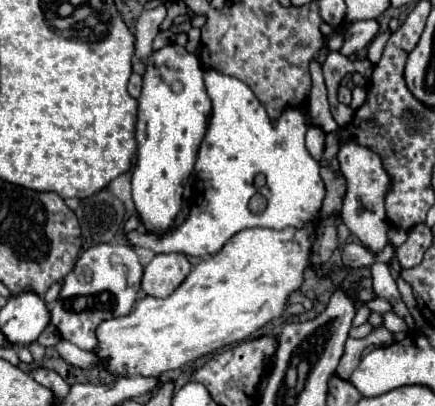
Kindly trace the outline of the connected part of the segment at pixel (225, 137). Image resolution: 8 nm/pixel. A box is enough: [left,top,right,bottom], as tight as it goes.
[125,69,325,257]

